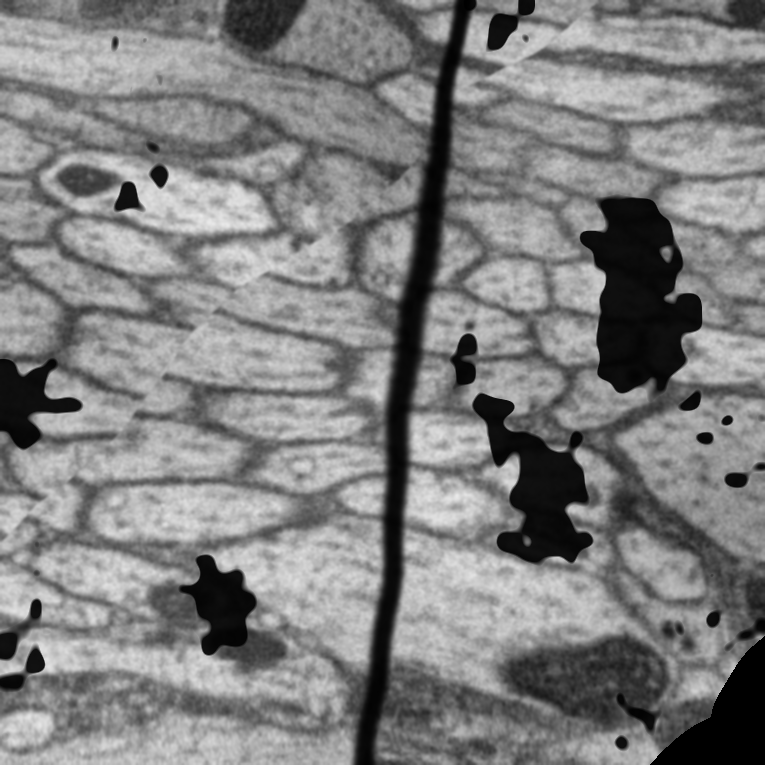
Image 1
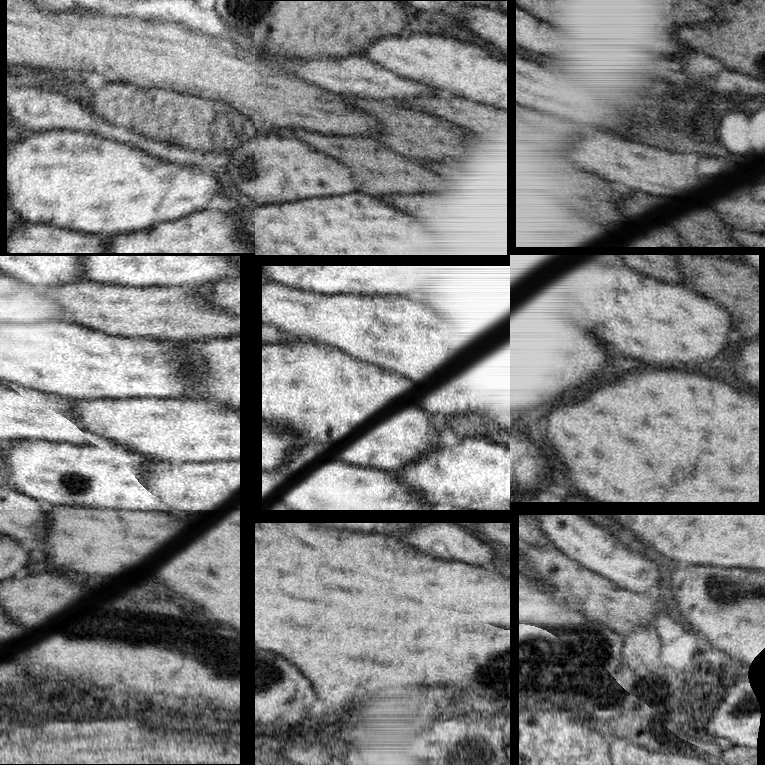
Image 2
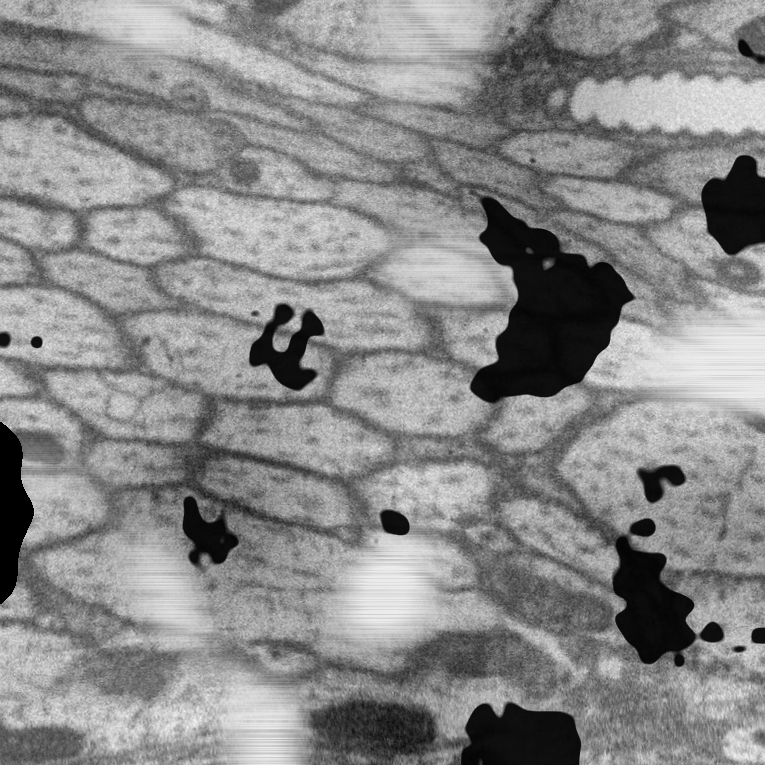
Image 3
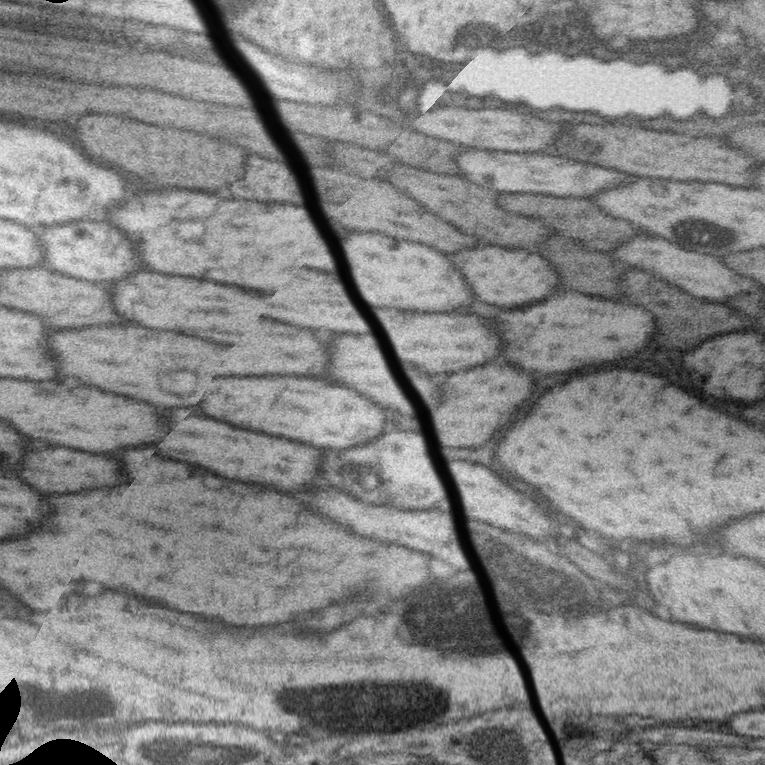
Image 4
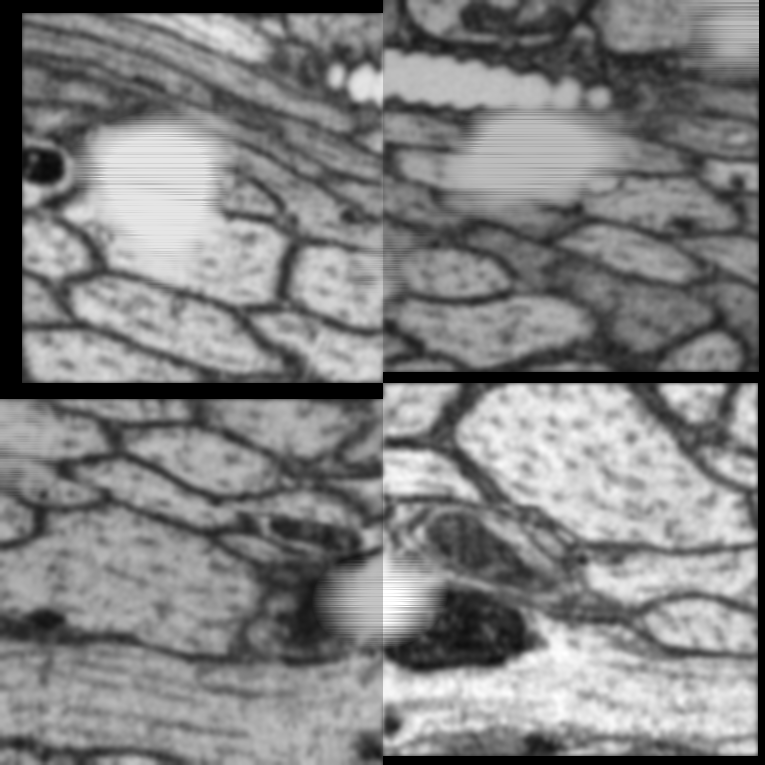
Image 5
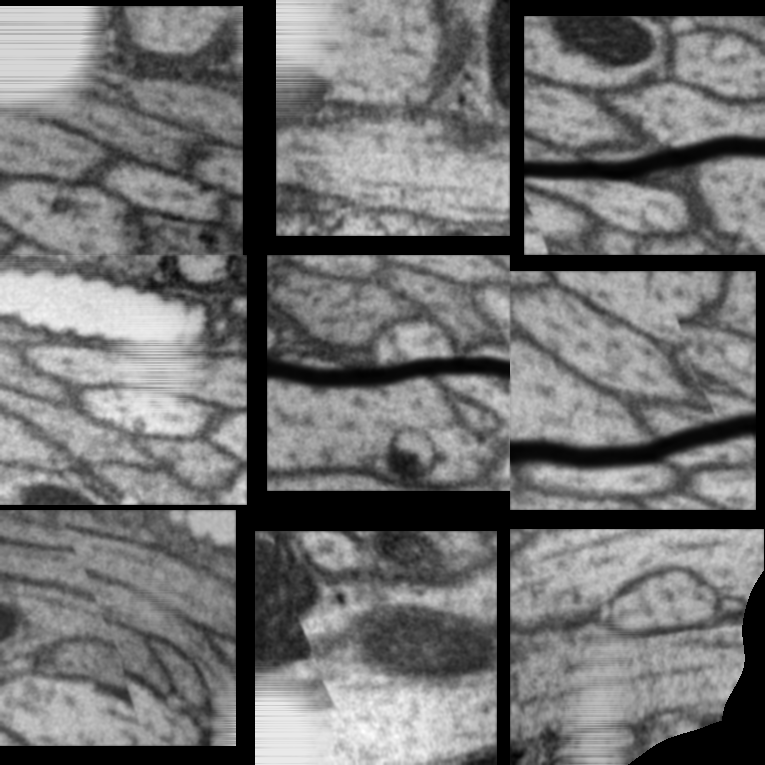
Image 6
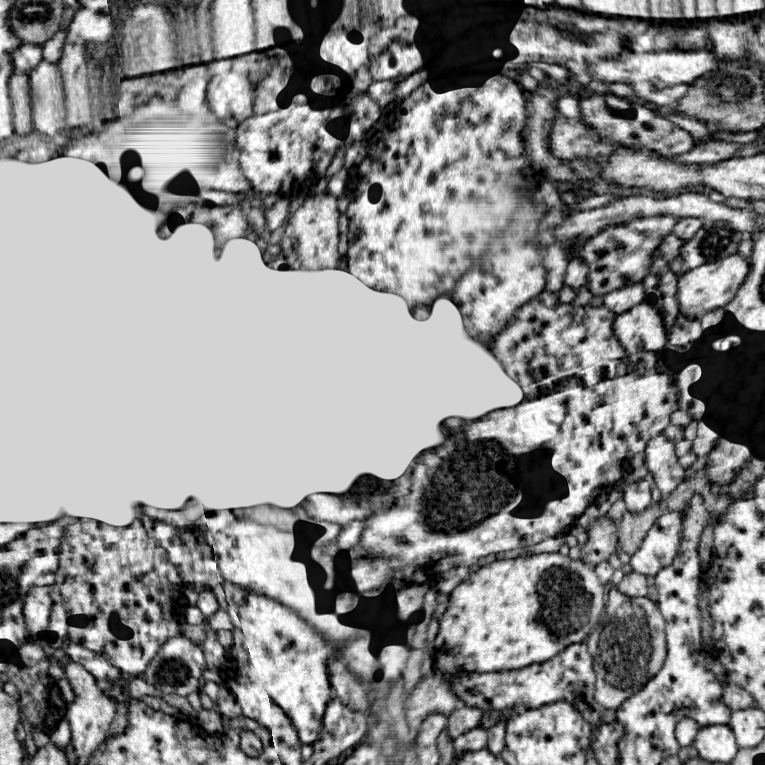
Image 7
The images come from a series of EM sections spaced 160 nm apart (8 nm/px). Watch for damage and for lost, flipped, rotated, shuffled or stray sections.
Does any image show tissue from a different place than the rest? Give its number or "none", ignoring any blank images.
7

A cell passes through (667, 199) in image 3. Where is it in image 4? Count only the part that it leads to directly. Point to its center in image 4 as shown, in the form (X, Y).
(551, 174)

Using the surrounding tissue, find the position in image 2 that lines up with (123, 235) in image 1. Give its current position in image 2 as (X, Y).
(113, 244)

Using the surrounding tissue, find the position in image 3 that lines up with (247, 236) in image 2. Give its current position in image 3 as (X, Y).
(242, 236)

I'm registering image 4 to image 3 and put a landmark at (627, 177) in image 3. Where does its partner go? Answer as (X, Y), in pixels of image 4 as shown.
(632, 159)

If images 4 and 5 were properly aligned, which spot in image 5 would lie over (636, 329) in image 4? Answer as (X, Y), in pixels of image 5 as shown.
(644, 325)

